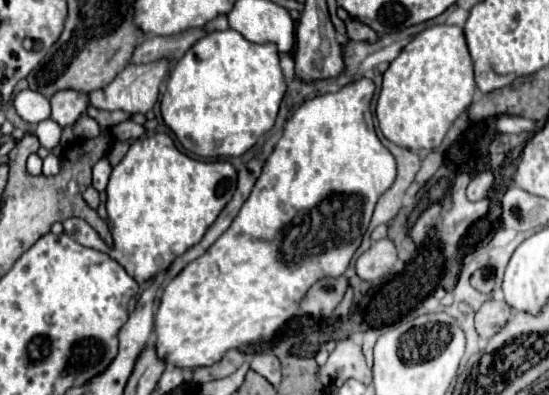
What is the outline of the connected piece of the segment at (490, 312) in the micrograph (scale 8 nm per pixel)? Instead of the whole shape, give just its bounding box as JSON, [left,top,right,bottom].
[476,300,510,340]

